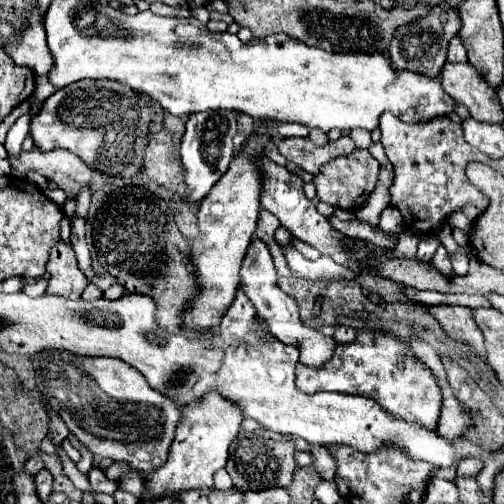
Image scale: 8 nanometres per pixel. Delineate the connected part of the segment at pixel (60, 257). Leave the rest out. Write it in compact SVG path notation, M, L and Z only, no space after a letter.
M63 242L55 244L55 248L51 250L47 272L51 274L47 294L59 294L59 296L69 296L71 300L77 300L87 286L87 278L77 268L73 248Z

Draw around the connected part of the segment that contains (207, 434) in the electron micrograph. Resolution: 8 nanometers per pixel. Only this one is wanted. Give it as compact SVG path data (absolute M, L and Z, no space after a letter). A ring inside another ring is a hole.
M209 392L203 400L183 408L183 422L177 428L175 440L169 450L169 460L145 478L145 500L175 496L187 490L207 490L213 486L213 474L225 466L229 456L229 444L239 434L239 424L243 420L241 410L231 406L217 392Z

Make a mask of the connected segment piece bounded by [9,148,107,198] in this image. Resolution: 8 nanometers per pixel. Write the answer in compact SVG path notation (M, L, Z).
M33 148L31 152L21 152L9 162L21 174L27 174L29 170L43 174L45 178L55 182L57 188L61 188L69 198L79 196L83 188L89 188L91 194L107 190L107 180L67 150L39 152L37 148Z

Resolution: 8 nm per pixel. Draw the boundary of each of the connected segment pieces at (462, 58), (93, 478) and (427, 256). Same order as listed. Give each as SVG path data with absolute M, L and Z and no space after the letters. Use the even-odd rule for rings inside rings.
M459 36L451 38L451 42L449 42L449 48L447 48L447 62L467 62L467 54L465 54L465 48L463 48Z
M92 468L87 475L89 482L95 491L99 493L104 492L105 494L113 494L113 492L115 492L117 484L115 484L115 481L108 480L104 472Z
M427 236L427 238L421 238L419 240L419 260L423 262L431 262L433 260L433 254L437 250L441 242L435 238L435 236Z

